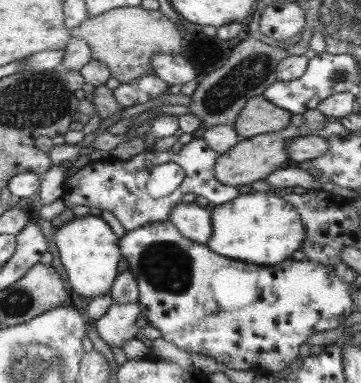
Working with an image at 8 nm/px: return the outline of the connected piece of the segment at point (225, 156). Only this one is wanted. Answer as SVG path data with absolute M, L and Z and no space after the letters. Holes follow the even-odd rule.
M316 108L306 110L301 115L305 119L305 123L299 128L301 131L295 130L294 127L288 127L277 132L268 132L248 139L242 139L229 148L227 152L218 155L212 168L214 179L218 183L227 186L251 185L251 182L255 182L255 180L265 179L270 172L289 166L289 156L286 153L286 140L293 139L296 136L315 135L314 132L329 120L329 118ZM310 132L313 133L311 134Z

